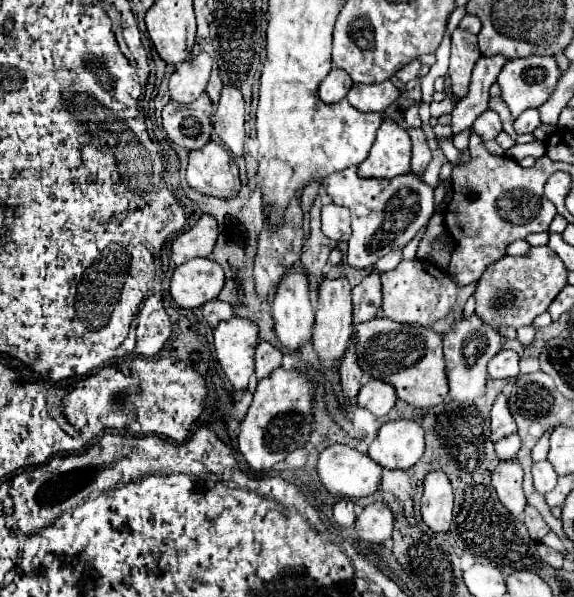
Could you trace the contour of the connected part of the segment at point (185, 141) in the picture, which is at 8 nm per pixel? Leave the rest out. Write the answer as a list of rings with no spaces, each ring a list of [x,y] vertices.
[[[206,93],[194,103],[180,105],[170,101],[162,109],[162,127],[168,137],[184,149],[200,149],[210,141],[214,105]]]

